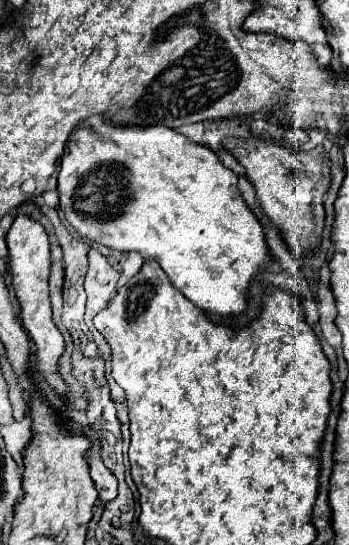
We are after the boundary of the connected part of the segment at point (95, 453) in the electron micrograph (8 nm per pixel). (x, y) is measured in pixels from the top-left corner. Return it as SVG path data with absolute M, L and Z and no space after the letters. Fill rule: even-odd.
M93 440L93 448L91 448L91 460L89 460L89 466L91 466L91 478L97 486L97 492L99 492L99 500L101 502L111 502L115 500L117 496L117 480L115 476L103 466L101 462L101 456L99 456L99 440Z

